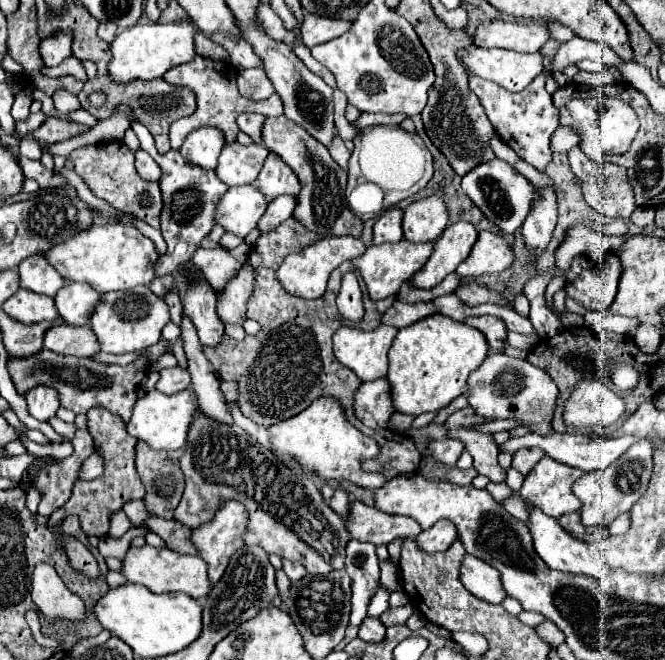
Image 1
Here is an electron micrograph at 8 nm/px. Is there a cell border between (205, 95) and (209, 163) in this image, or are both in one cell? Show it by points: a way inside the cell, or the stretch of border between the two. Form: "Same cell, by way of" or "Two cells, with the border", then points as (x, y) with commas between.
Two cells, with the border (179, 149), (183, 145), (187, 134), (203, 126), (218, 126), (224, 132), (226, 143)

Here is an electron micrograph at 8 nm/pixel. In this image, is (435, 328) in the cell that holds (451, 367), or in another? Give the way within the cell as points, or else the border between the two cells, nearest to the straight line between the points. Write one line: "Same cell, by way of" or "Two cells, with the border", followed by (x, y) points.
Same cell, by way of (442, 330)

